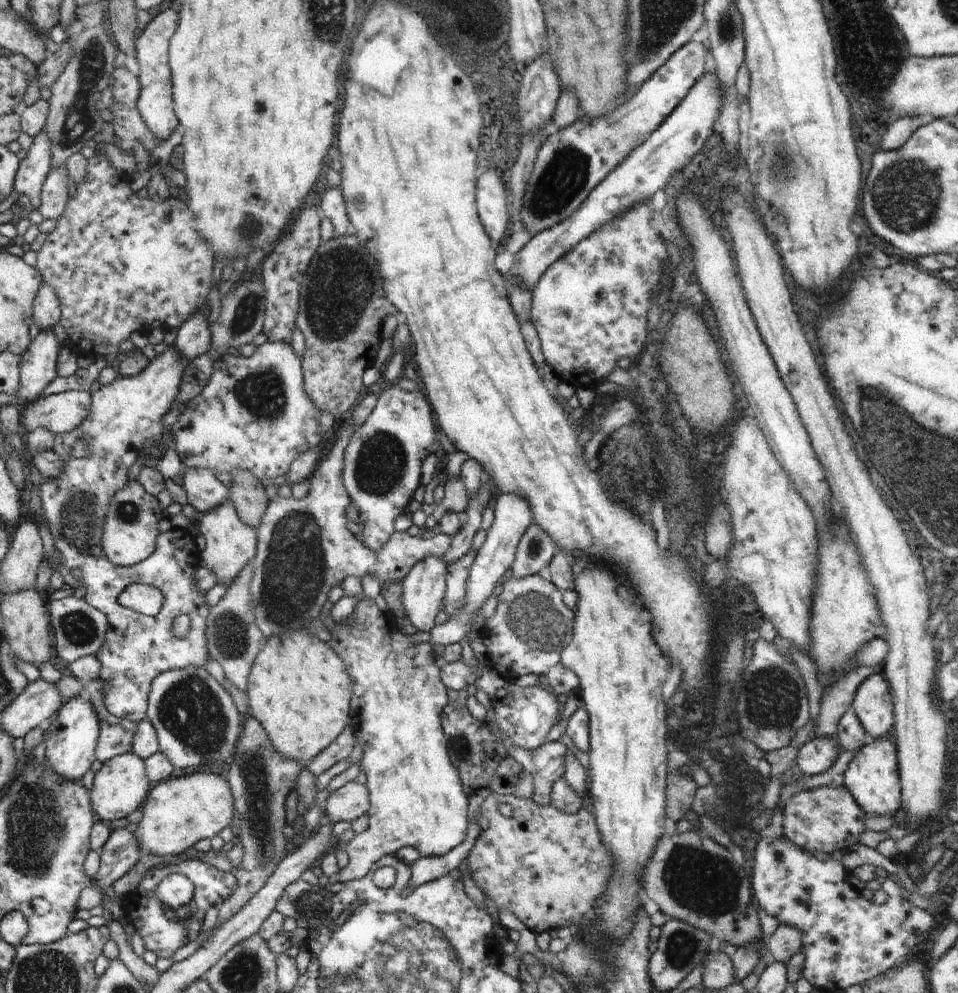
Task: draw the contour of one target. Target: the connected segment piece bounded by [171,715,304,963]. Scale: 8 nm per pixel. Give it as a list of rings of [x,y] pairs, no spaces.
[[[250,715],[244,717],[242,722],[242,732],[240,738],[236,741],[235,749],[233,750],[232,760],[230,761],[230,768],[228,768],[228,784],[233,794],[233,805],[236,815],[241,819],[239,828],[236,830],[236,839],[241,840],[243,846],[242,862],[237,867],[232,867],[231,873],[238,878],[238,880],[250,880],[248,884],[237,885],[236,890],[217,907],[219,910],[218,924],[217,926],[206,935],[200,934],[200,936],[192,942],[180,947],[175,955],[171,958],[174,963],[187,959],[196,949],[199,949],[206,939],[209,939],[210,935],[222,924],[225,923],[232,915],[235,915],[243,906],[248,904],[248,901],[266,884],[270,875],[276,870],[276,867],[281,863],[283,858],[287,855],[288,839],[284,837],[282,828],[287,825],[286,813],[284,810],[284,802],[288,793],[293,792],[295,781],[300,774],[300,771],[304,768],[301,762],[286,758],[283,754],[280,754],[270,742],[264,727],[257,718]]]

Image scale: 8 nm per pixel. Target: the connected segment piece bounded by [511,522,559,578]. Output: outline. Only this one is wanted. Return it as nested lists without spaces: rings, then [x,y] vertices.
[[[533,522],[518,543],[512,574],[518,578],[540,574],[558,549],[550,535]]]

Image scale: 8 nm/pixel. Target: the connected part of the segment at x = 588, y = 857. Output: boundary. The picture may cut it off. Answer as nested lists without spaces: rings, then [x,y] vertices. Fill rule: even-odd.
[[[490,793],[484,802],[480,805],[480,816],[488,819],[489,827],[487,830],[481,831],[471,848],[469,855],[466,858],[465,864],[468,866],[466,873],[476,883],[476,886],[482,890],[483,894],[491,898],[500,908],[510,910],[524,926],[527,926],[534,933],[543,933],[544,931],[551,931],[554,928],[568,928],[568,926],[581,926],[588,924],[594,916],[594,904],[600,903],[600,898],[607,892],[607,885],[613,875],[613,856],[609,855],[609,850],[606,850],[605,844],[602,842],[600,831],[598,830],[595,818],[592,812],[582,807],[576,814],[568,814],[560,812],[554,805],[548,804],[541,807],[536,804],[531,798],[523,799],[512,795],[501,795],[500,793]],[[507,802],[513,808],[513,814],[510,817],[504,817],[498,810],[500,804]]]

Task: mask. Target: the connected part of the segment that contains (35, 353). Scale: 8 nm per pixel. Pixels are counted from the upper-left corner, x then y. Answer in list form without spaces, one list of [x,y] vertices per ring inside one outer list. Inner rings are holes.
[[[52,329],[41,330],[36,338],[31,341],[30,346],[20,356],[20,386],[16,397],[26,398],[28,402],[38,398],[40,392],[54,380],[57,374],[57,358],[62,343],[58,341]]]

